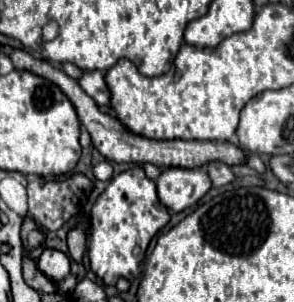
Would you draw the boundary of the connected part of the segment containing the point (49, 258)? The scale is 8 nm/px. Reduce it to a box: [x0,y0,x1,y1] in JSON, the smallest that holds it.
[37,249,69,281]

